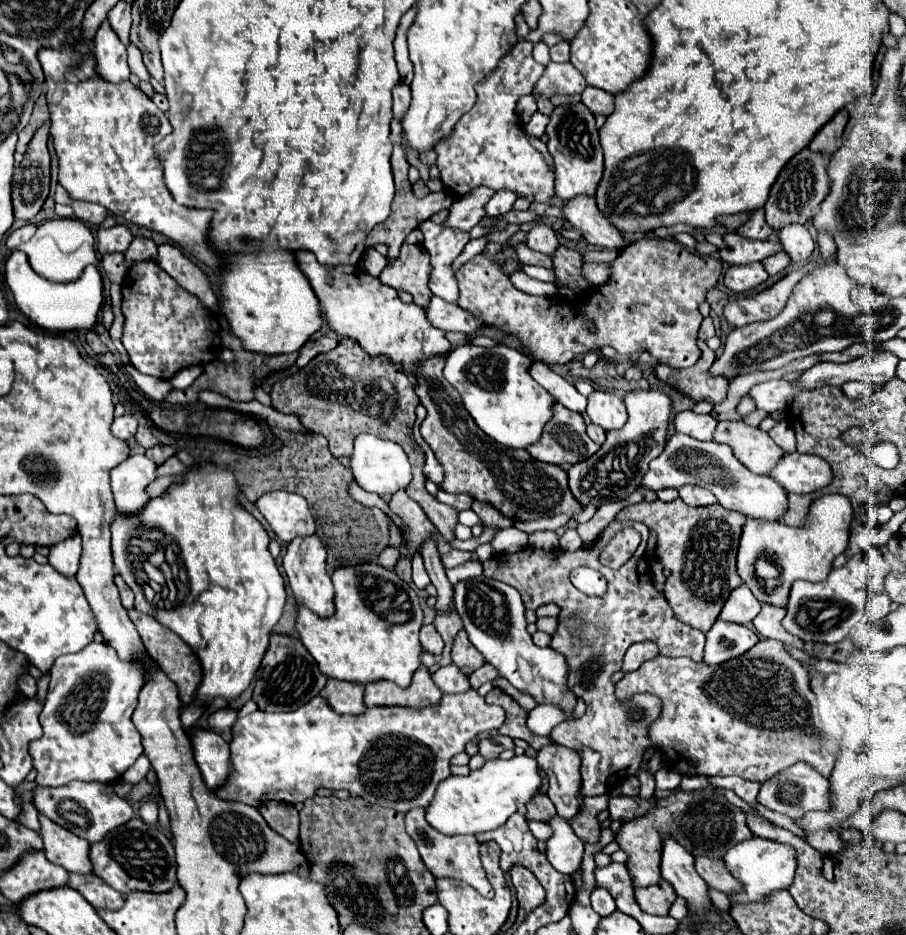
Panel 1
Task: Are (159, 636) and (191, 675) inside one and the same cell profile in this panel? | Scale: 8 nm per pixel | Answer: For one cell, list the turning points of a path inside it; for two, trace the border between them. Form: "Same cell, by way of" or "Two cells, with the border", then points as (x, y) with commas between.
Same cell, by way of (172, 655)

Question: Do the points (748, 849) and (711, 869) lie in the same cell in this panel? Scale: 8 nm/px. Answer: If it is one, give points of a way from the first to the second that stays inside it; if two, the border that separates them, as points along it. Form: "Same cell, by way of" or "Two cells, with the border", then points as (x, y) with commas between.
Two cells, with the border (723, 859), (725, 861), (725, 864), (727, 865), (727, 868), (729, 869), (729, 872), (740, 882), (741, 885), (740, 891), (736, 891), (727, 895)

